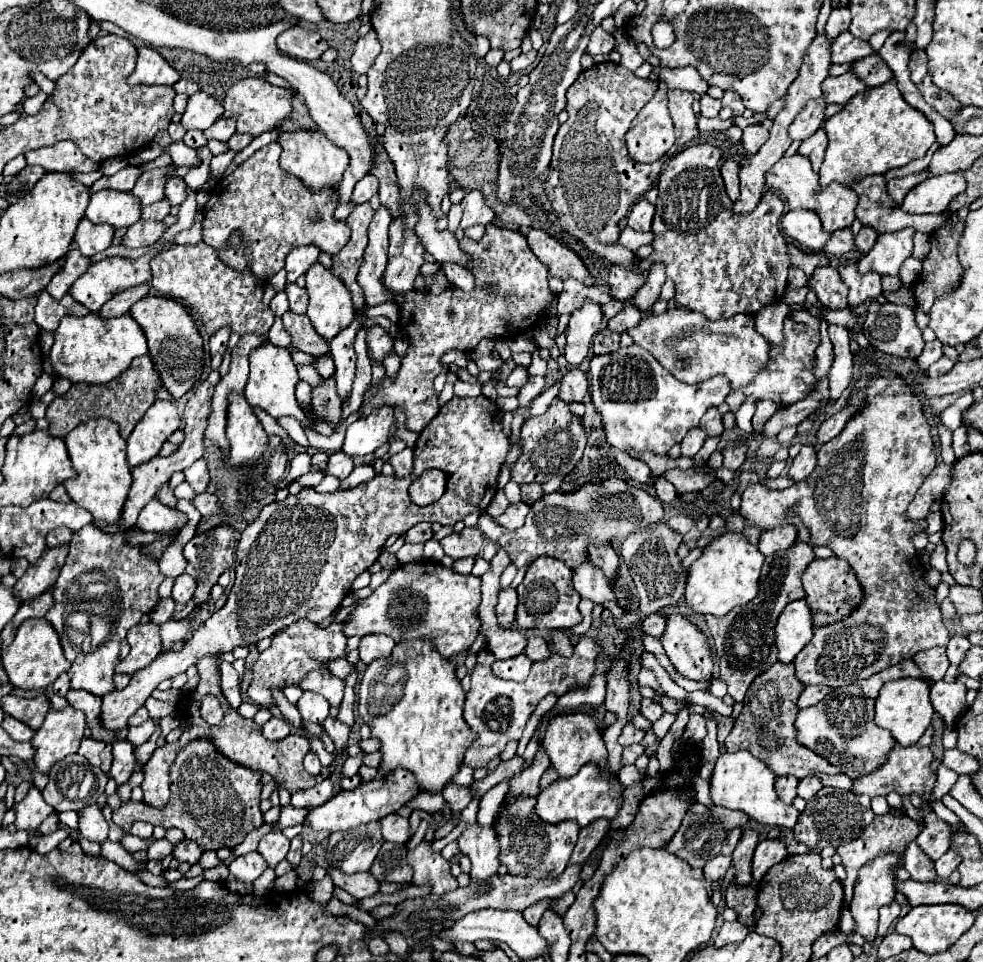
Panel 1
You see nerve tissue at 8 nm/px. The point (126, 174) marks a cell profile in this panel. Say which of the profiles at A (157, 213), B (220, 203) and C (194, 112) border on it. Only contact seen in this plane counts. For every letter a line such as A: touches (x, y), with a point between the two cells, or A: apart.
A: apart
B: apart
C: apart

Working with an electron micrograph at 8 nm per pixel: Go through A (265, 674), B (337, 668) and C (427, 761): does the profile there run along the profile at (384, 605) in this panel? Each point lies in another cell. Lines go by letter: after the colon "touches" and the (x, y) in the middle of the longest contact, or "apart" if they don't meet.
A: touches (344, 628)
B: apart
C: touches (431, 644)

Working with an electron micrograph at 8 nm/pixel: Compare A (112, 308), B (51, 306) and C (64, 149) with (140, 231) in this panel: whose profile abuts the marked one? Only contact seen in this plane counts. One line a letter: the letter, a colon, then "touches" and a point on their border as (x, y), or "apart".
A: apart
B: apart
C: apart

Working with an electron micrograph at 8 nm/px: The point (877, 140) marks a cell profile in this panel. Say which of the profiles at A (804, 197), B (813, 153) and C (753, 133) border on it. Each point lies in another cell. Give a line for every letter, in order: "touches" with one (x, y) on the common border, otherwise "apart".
A: touches (830, 182)
B: touches (825, 149)
C: apart

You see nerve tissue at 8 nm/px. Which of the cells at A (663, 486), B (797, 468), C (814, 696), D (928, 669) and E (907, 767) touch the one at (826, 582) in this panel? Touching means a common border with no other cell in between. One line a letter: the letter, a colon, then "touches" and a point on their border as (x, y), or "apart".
A: apart
B: apart
C: apart
D: apart
E: apart

